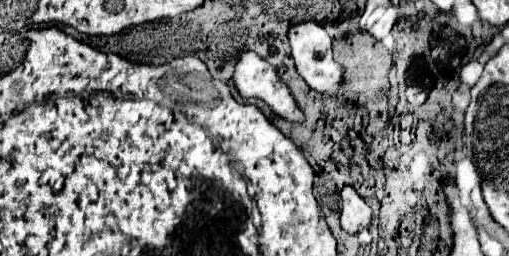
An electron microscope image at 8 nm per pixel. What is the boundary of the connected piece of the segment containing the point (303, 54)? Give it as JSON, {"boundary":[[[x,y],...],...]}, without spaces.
{"boundary":[[[303,21],[303,23],[291,25],[287,37],[291,45],[291,55],[295,59],[295,67],[299,75],[307,81],[307,85],[331,97],[341,97],[341,91],[339,91],[341,67],[331,57],[331,37],[327,35],[327,31],[317,21]]]}

